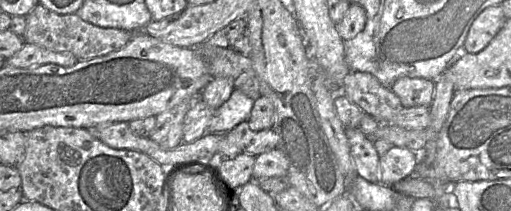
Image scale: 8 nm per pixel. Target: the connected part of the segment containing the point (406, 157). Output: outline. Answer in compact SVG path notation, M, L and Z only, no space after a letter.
M392 146L385 154L379 156L379 182L392 185L415 175L416 167L416 152L408 148Z

